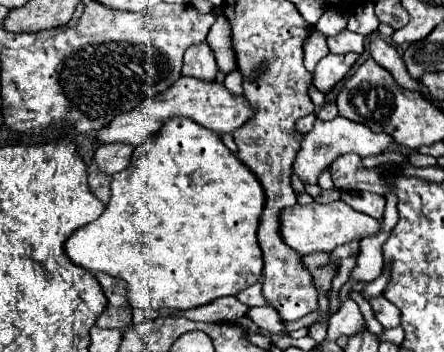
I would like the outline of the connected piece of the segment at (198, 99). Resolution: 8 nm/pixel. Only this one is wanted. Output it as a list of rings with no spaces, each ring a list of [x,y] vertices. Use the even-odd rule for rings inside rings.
[[[183,75],[167,91],[159,93],[157,97],[145,99],[143,103],[139,103],[133,111],[129,111],[125,115],[117,115],[109,123],[109,127],[105,127],[97,133],[97,139],[101,143],[129,143],[129,145],[137,147],[147,137],[155,135],[163,127],[165,117],[179,117],[179,115],[189,117],[189,119],[197,121],[199,125],[223,135],[223,133],[233,133],[237,127],[241,127],[241,123],[247,123],[253,117],[253,109],[249,107],[249,103],[245,103],[243,95],[229,93],[229,89],[223,83],[217,83],[217,81],[205,83],[201,79]]]

